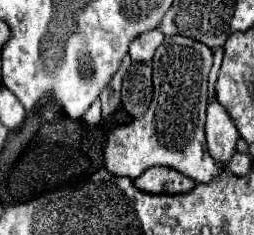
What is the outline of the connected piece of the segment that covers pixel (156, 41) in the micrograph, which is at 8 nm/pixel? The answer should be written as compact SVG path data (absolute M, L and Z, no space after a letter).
M151 30L151 32L145 32L143 36L139 36L135 42L131 42L131 48L129 48L129 56L133 58L133 62L141 64L141 62L151 62L155 50L159 48L159 44L163 42L163 32L159 30Z

